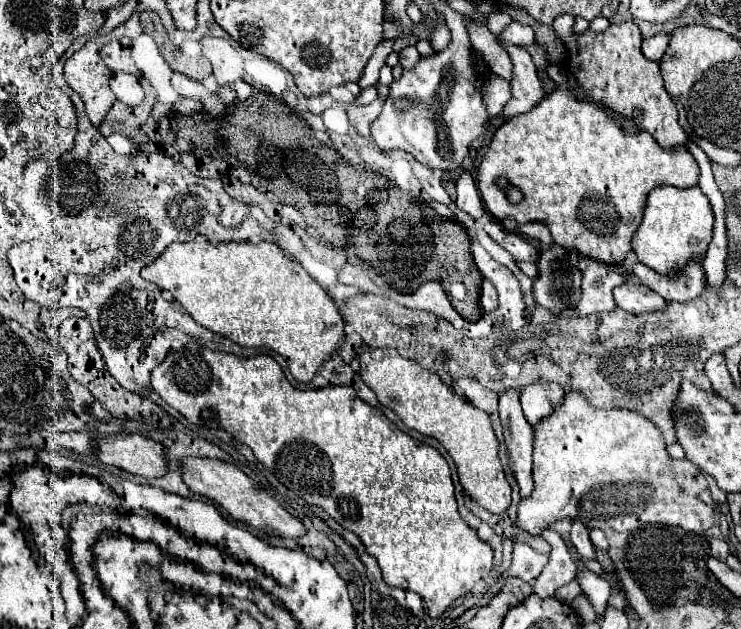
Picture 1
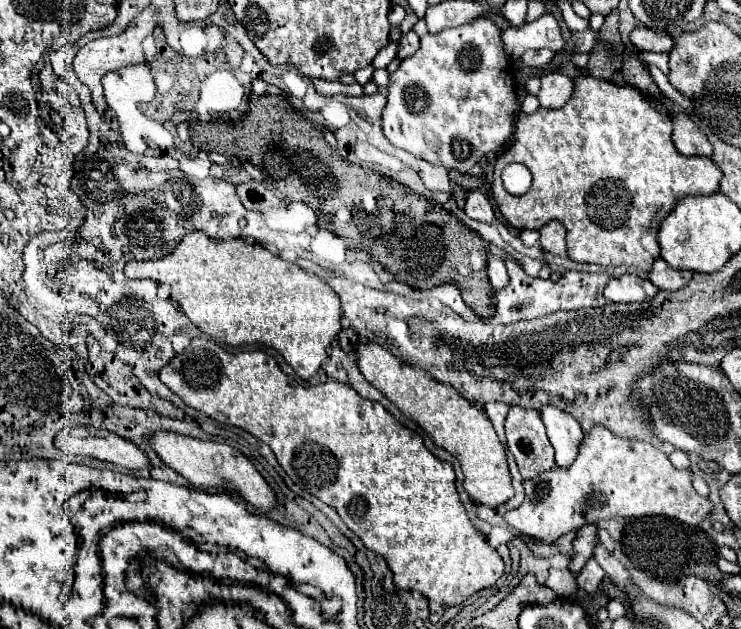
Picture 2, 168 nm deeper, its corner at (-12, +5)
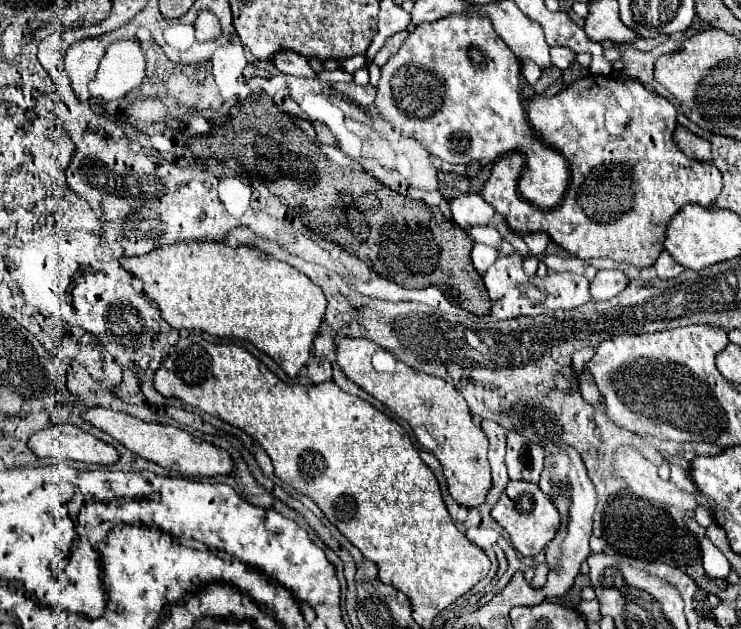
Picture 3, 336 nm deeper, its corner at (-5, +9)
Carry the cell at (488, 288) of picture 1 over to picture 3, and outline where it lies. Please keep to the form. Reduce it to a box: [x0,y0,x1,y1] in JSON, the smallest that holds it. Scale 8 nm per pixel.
[471,244,497,274]

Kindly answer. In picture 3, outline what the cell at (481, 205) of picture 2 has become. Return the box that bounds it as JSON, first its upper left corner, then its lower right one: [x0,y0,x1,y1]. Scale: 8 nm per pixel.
[451,194,493,228]

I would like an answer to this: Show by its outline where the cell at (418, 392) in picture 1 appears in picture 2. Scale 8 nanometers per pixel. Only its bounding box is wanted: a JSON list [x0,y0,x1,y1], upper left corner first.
[356,342,514,508]

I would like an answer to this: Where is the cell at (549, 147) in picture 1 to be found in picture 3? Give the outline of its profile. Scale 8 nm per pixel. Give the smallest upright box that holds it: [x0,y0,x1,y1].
[481,76,721,268]

